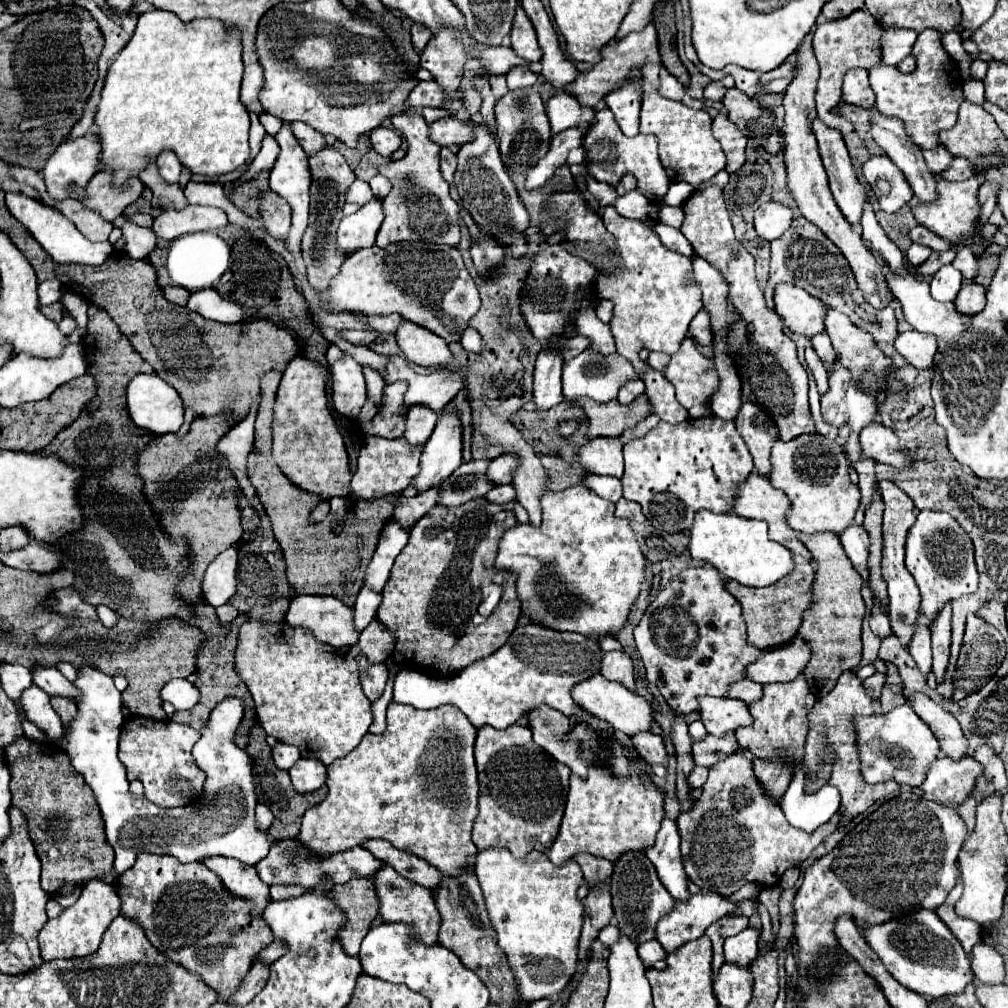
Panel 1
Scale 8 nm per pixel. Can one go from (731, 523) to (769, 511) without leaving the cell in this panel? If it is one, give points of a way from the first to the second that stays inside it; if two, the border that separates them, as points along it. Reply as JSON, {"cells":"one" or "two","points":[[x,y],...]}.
{"cells":"two","points":[[733,511],[735,514],[746,519],[765,521],[768,524],[769,538],[778,542],[781,546],[785,546],[794,554]]}

